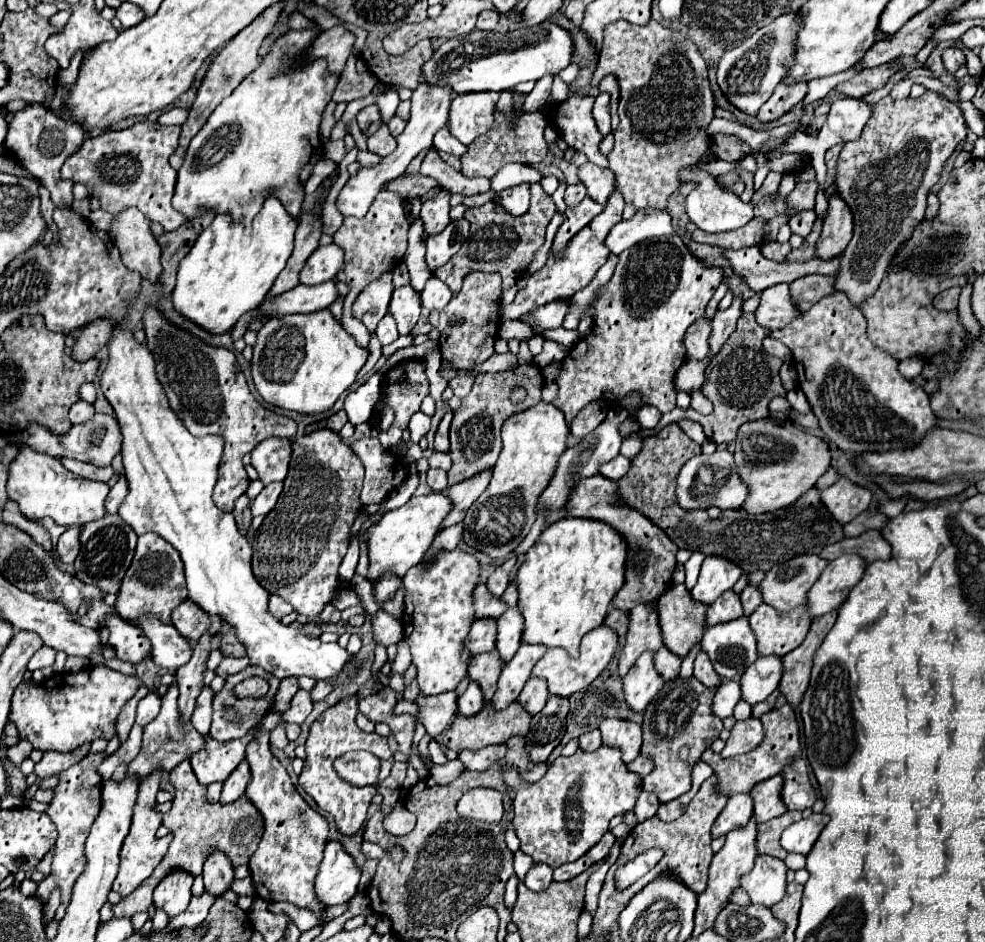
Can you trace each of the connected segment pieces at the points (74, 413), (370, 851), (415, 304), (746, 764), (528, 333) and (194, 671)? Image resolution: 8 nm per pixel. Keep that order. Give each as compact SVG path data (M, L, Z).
M76 401L72 407L70 407L70 421L72 425L78 425L78 423L84 423L88 421L90 417L94 415L94 407L86 401Z
M364 841L364 843L362 843L362 853L364 853L368 859L382 859L382 857L386 857L384 849L382 849L380 845L370 843L370 841Z
M412 285L394 289L388 313L394 317L400 335L408 335L420 317L420 295Z
M782 705L778 709L772 709L768 713L762 715L762 725L764 725L764 741L762 745L758 745L754 751L746 753L746 755L738 755L738 757L730 757L730 759L722 759L718 753L714 753L712 749L706 749L702 753L702 761L708 763L714 769L716 775L716 789L718 793L732 797L736 793L748 793L756 783L766 781L768 777L774 777L782 771L784 765L788 765L788 761L792 757L800 755L800 737L798 737L798 723L796 723L796 715L792 711L790 705Z
M509 320L509 322L501 322L498 330L501 338L510 340L517 338L521 341L528 341L537 333L526 323L519 320Z
M210 635L202 637L194 647L192 659L186 665L182 665L178 669L178 673L176 673L176 681L178 681L178 689L180 689L178 707L180 707L180 713L182 713L184 719L190 719L190 715L194 711L196 697L198 697L200 689L202 689L202 673L206 671L210 641L212 641Z

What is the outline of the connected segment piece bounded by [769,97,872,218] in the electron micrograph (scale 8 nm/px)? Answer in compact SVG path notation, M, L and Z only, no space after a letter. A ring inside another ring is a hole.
M842 97L842 99L836 99L836 101L832 103L830 113L834 113L834 115L828 115L828 119L826 119L826 123L824 123L824 129L820 131L820 135L818 135L816 139L812 139L812 137L806 132L796 131L790 135L788 141L784 145L769 153L770 159L778 157L778 155L784 155L784 153L798 153L798 151L806 151L806 153L810 153L813 161L813 169L818 181L818 191L814 207L818 218L824 218L828 209L828 200L823 191L824 182L827 178L825 153L830 147L832 147L832 145L836 145L836 143L848 143L848 141L860 137L860 133L862 133L866 121L868 121L870 115L872 115L872 109L870 109L864 101L860 101L860 99L848 99L848 97ZM798 145L800 145L800 147L798 147Z

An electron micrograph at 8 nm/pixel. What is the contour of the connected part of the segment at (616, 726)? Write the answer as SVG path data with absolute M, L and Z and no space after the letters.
M606 719L600 725L602 745L610 745L622 751L622 761L628 765L640 753L642 745L642 729L638 723L624 719Z

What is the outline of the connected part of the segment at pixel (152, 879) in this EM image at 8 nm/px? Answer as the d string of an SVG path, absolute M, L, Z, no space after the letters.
M182 761L176 769L170 771L170 783L174 785L176 793L174 793L172 809L164 815L164 827L168 827L174 835L172 843L168 847L168 853L162 859L162 863L154 869L154 873L146 881L142 881L142 885L138 885L138 889L134 889L130 895L122 897L120 903L116 903L112 907L116 917L124 917L124 915L132 917L136 911L148 911L152 905L152 893L154 893L156 885L162 881L162 877L166 877L166 873L170 873L170 869L182 869L182 871L190 873L192 877L198 877L202 873L204 861L214 851L226 853L226 857L230 857L230 861L232 861L232 867L248 865L250 857L254 855L254 851L262 839L262 833L264 833L262 815L258 813L258 809L252 805L252 801L246 795L230 805L208 803L206 791L198 783L198 779L190 767L190 761Z

